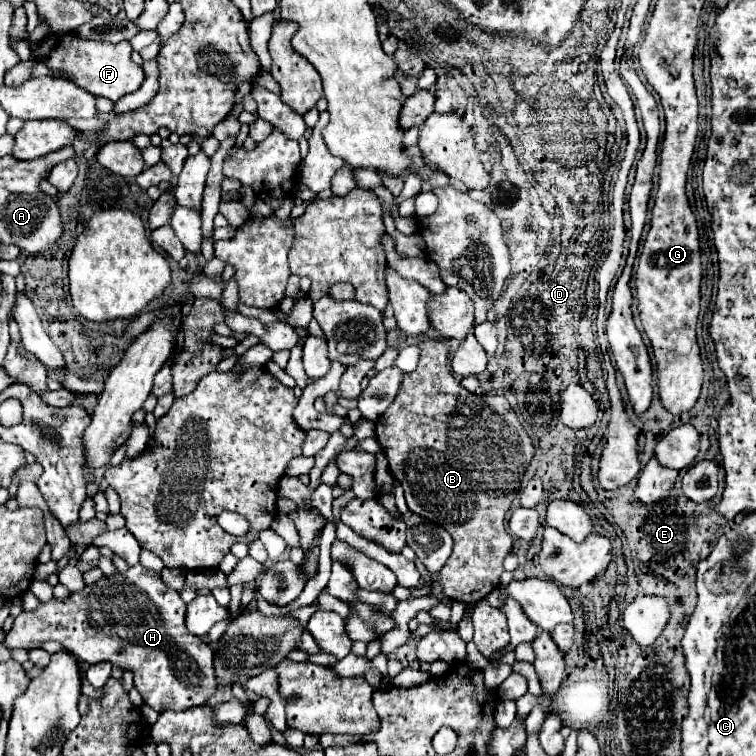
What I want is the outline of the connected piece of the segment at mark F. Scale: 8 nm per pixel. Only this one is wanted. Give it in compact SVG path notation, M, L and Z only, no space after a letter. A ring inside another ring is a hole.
M73 32L67 34L49 34L47 40L35 46L33 56L41 62L45 62L49 68L57 72L65 72L69 80L73 80L77 86L87 90L93 96L103 96L113 102L117 102L121 96L135 92L143 84L143 68L131 60L131 44L119 42L93 42L93 40L79 40Z

